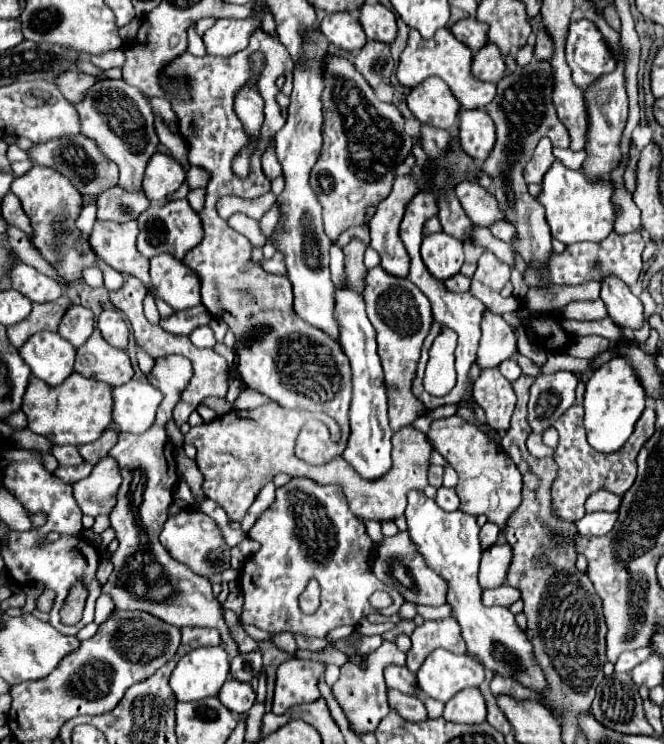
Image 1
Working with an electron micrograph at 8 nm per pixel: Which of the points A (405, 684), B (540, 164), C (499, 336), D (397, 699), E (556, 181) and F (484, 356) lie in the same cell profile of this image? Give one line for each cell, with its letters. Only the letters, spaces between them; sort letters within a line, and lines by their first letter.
A
B
C F
D
E

